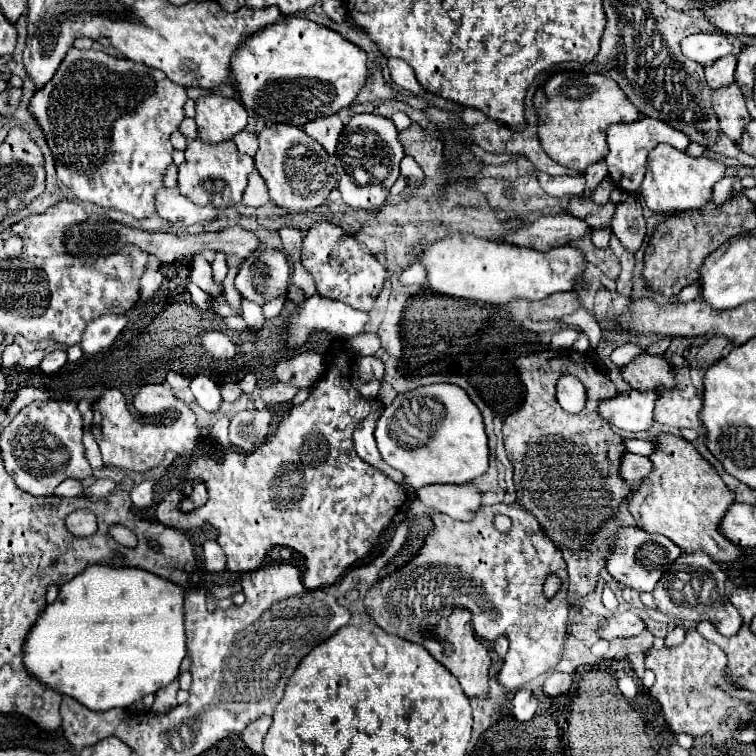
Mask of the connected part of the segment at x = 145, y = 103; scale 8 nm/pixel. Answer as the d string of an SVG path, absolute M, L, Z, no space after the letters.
M70 48L68 54L64 56L60 68L56 70L54 78L44 84L40 90L36 90L36 94L32 96L30 100L30 114L34 116L34 120L38 122L46 142L48 142L48 148L54 156L54 162L56 162L56 178L60 182L66 182L74 196L82 202L92 202L92 204L98 204L107 208L115 208L117 210L131 214L135 218L148 218L148 216L154 216L156 214L156 192L160 188L164 188L164 174L166 174L166 168L172 164L172 146L170 146L170 134L174 130L178 130L178 124L182 122L184 118L184 104L186 104L188 96L186 96L186 88L180 86L180 84L174 84L172 80L168 80L168 76L164 76L164 72L160 70L154 70L154 68L148 68L144 64L134 64L130 62L128 58L112 58L100 50L78 50L78 48Z

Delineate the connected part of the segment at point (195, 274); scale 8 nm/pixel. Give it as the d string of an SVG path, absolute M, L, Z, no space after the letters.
M194 256L194 266L192 266L192 274L190 274L192 282L198 284L206 294L210 294L214 300L224 296L224 286L218 284L212 276L212 268L210 264L202 258L202 256Z

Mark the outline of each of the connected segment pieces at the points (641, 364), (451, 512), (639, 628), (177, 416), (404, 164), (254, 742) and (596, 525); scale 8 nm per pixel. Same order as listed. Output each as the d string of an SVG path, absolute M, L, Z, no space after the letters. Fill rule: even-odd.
M636 356L624 366L624 380L636 390L672 390L676 386L676 370L662 356Z
M472 484L464 486L424 486L416 490L416 498L436 512L456 520L472 520L480 508L480 492Z
M622 612L622 614L616 614L612 618L606 618L604 626L606 626L604 632L600 628L600 636L604 640L612 640L612 638L618 638L618 636L622 636L622 638L624 636L636 636L636 634L646 630L646 624L634 612Z
M164 384L142 386L132 402L128 402L118 388L106 388L94 402L92 422L92 434L100 446L104 464L130 472L148 472L162 462L168 450L180 456L190 456L184 454L184 450L194 450L200 428L196 424L196 414L186 412L192 412L190 406L176 398Z
M404 156L400 162L400 173L405 177L413 177L418 182L424 183L426 177L422 169L416 164L414 159L411 156Z
M264 716L264 718L254 720L250 726L246 726L246 730L244 730L244 734L242 734L242 740L244 740L244 744L246 744L252 752L262 754L262 740L264 740L268 728L270 728L270 722L272 722L272 718Z
M570 348L518 356L514 366L524 384L524 404L504 418L502 434L514 464L516 502L538 520L550 540L568 546L572 552L582 552L632 492L620 480L620 456L626 452L624 438L598 416L600 400L614 398L618 388L598 358ZM562 374L572 374L584 384L588 392L584 412L568 414L558 406L556 382Z

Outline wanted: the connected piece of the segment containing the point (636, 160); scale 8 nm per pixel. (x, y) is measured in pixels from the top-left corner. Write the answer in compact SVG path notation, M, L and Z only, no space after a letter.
M642 118L636 122L616 122L608 128L608 146L610 152L606 156L606 166L608 166L608 176L614 182L614 186L636 194L640 190L640 184L644 180L644 168L646 168L646 158L650 154L650 150L658 144L672 144L678 150L686 150L690 140L688 136L684 136L684 132L670 128L668 124L664 124L662 120L656 118Z

